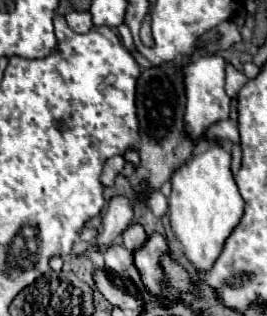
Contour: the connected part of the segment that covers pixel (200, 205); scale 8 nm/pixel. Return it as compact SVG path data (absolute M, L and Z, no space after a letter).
M217 144L215 148L207 148L201 154L191 156L187 162L183 162L171 178L173 184L173 192L169 196L169 220L171 220L171 228L175 232L175 236L179 238L179 242L183 244L183 252L185 258L199 270L209 270L213 266L213 262L217 260L225 238L233 232L233 228L239 224L241 216L243 216L243 198L237 190L233 172L231 172L231 152L229 148L223 148L221 144Z

